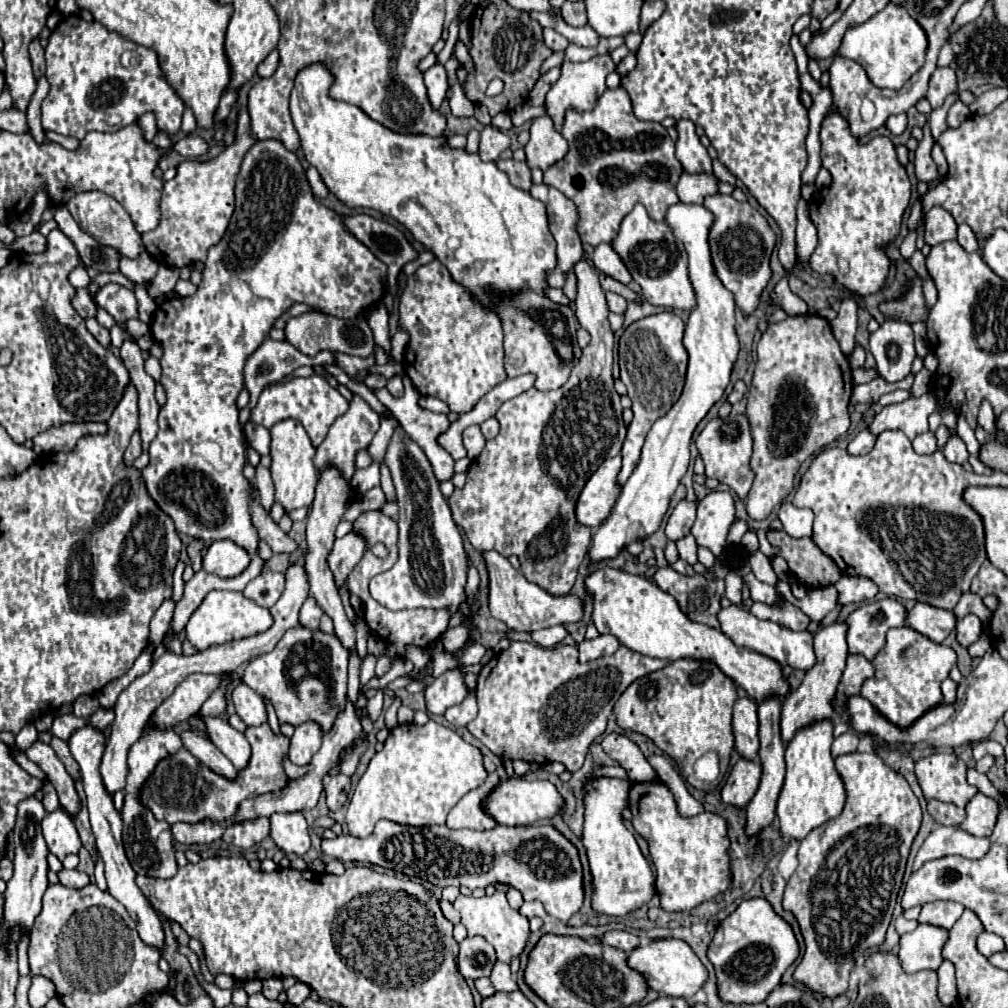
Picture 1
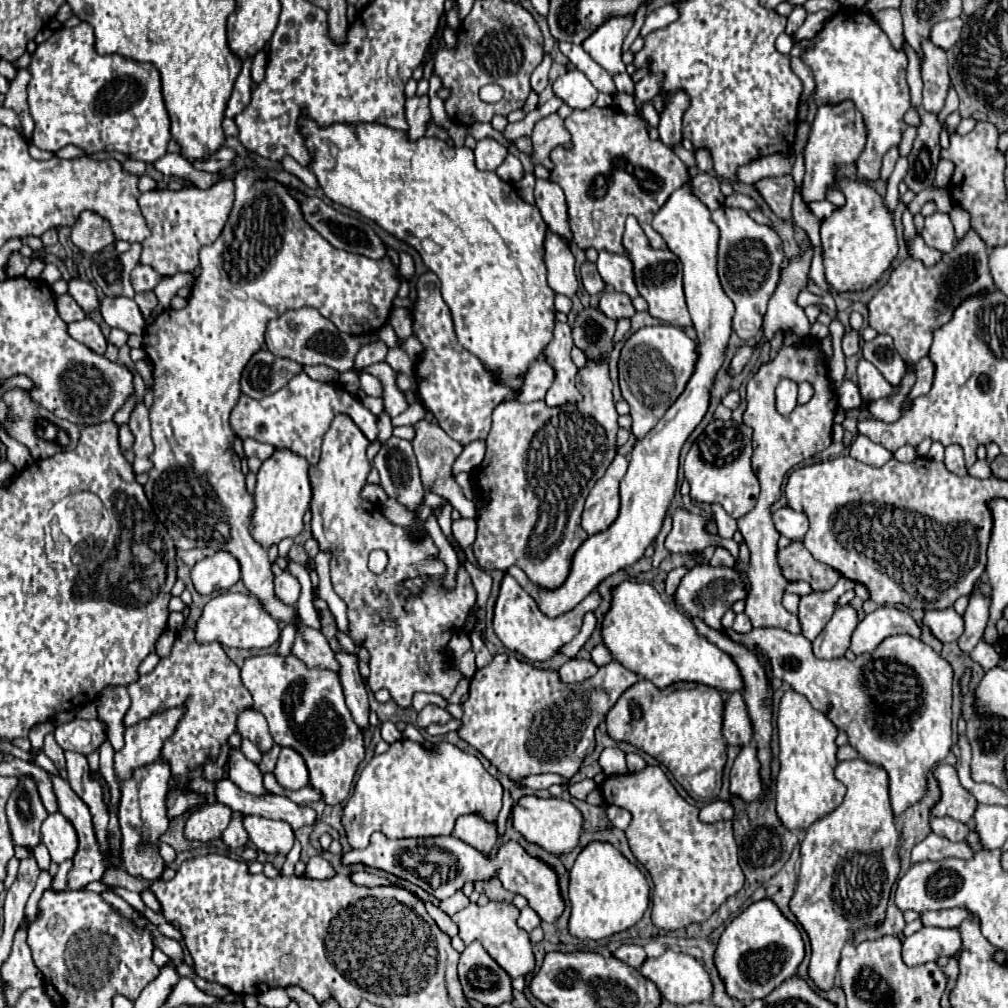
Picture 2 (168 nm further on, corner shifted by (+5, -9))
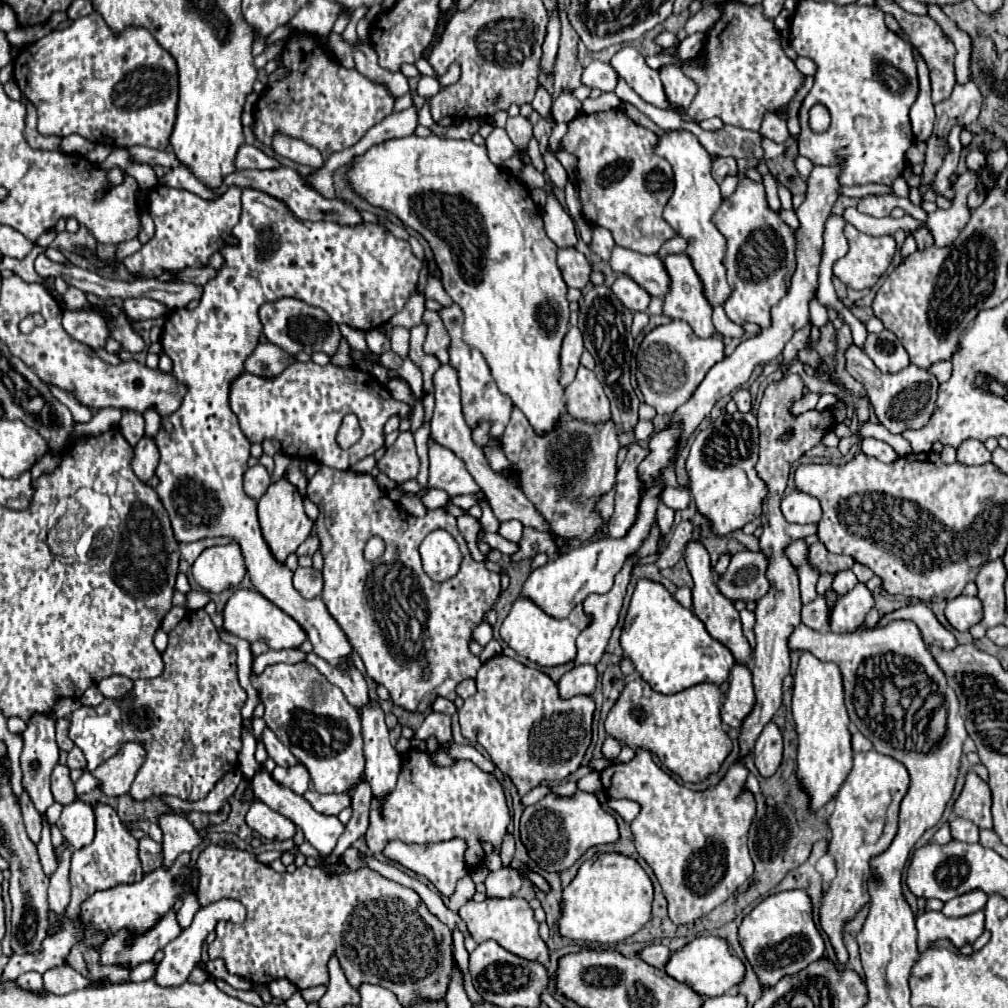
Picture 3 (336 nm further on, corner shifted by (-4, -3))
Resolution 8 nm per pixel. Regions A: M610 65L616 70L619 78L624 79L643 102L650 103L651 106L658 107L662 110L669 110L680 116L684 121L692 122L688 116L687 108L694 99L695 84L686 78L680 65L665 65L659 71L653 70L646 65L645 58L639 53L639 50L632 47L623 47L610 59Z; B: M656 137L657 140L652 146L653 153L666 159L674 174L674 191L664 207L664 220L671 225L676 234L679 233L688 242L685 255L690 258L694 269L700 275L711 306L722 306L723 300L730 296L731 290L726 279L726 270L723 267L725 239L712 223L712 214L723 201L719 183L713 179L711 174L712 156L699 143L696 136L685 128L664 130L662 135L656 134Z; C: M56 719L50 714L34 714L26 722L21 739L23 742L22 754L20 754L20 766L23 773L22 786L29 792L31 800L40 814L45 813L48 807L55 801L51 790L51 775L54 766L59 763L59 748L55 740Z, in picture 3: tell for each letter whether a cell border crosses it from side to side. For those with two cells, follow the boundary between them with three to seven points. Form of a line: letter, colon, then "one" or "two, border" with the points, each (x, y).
A: two, border (659, 71), (658, 76), (668, 101), (673, 106), (686, 108)
B: one
C: one

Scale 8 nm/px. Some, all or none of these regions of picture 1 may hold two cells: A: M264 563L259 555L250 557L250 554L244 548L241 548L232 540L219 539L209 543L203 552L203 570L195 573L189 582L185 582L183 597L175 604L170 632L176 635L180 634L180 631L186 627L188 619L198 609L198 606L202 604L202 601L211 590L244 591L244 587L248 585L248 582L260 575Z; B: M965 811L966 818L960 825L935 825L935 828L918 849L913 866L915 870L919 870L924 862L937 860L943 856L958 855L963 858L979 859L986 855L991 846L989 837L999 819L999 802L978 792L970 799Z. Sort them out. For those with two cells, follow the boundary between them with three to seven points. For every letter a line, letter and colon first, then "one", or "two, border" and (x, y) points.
A: two, border (252, 557), (248, 565), (233, 577), (220, 577), (203, 570)
B: two, border (958, 827), (973, 835), (988, 837)

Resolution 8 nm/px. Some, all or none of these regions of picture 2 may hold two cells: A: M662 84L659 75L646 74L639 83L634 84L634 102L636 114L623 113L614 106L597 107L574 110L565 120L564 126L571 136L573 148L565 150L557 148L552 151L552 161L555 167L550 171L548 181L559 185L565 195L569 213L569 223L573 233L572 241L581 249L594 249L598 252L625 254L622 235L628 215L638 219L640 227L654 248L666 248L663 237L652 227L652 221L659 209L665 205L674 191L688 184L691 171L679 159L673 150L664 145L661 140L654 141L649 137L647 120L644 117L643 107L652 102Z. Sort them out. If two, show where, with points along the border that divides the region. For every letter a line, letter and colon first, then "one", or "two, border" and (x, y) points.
A: one

